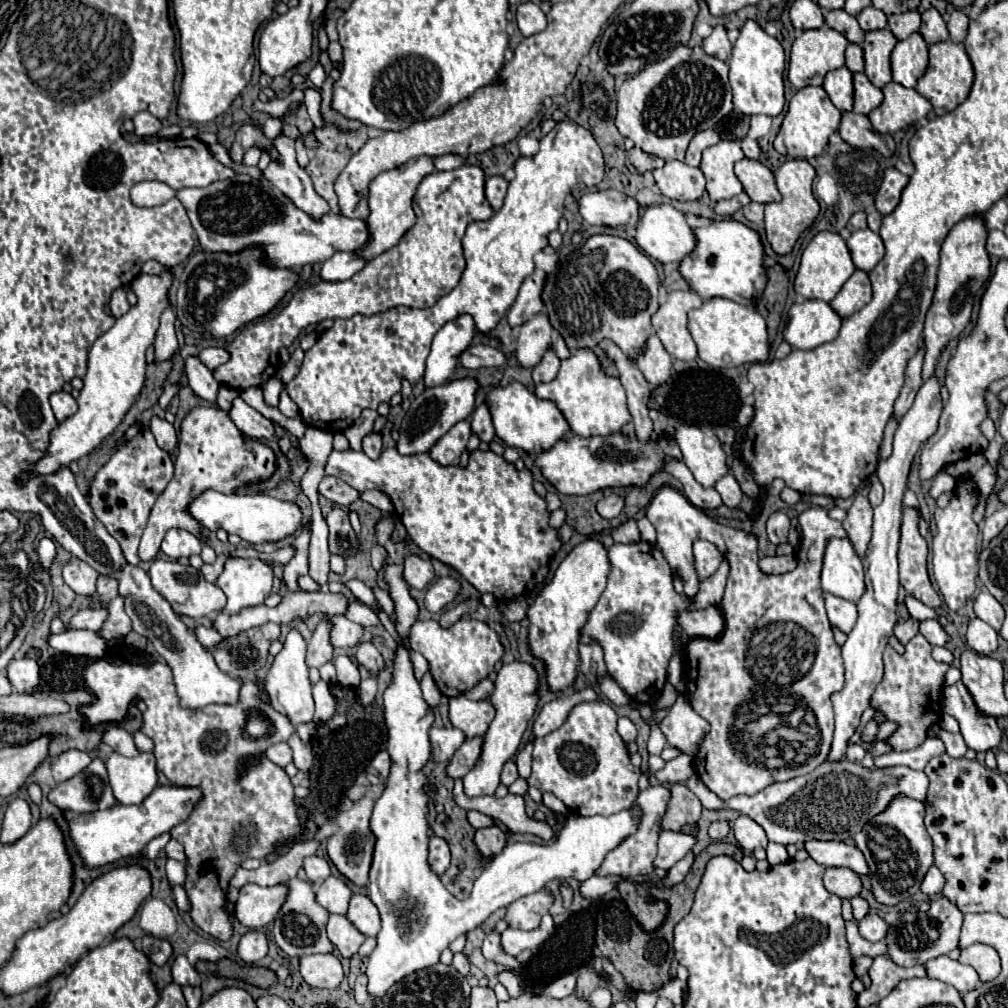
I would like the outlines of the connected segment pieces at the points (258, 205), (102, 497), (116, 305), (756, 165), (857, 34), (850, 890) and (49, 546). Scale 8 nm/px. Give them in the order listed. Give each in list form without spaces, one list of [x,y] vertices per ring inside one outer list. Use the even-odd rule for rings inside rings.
[[[244,173],[228,181],[216,181],[204,189],[180,189],[176,197],[186,207],[204,251],[236,253],[244,247],[264,247],[268,265],[300,269],[308,263],[322,263],[336,251],[356,251],[368,243],[368,223],[364,219],[328,213],[322,221],[314,221],[296,209],[272,183],[256,181]]]
[[[142,429],[130,443],[118,447],[112,459],[98,471],[90,487],[90,505],[94,515],[104,523],[108,533],[120,543],[128,565],[138,565],[138,543],[148,521],[150,509],[160,493],[172,481],[174,463],[172,455],[158,447],[150,429]]]
[[[116,289],[112,293],[112,301],[110,301],[110,311],[115,318],[119,318],[122,315],[126,314],[130,309],[130,303],[126,301],[126,293],[124,289]]]
[[[744,157],[742,161],[738,161],[734,165],[734,173],[740,179],[744,191],[748,193],[748,197],[752,201],[772,203],[772,201],[780,201],[782,199],[782,195],[780,195],[780,191],[776,187],[774,175],[764,163]]]
[[[838,9],[838,11],[826,11],[824,13],[824,19],[826,19],[826,25],[840,31],[850,43],[862,43],[864,41],[864,31],[860,29],[858,21],[854,15],[846,13],[844,9]]]
[[[828,867],[824,873],[824,887],[842,899],[852,899],[862,891],[862,881],[860,875],[848,867]]]
[[[42,539],[42,541],[38,543],[38,555],[40,555],[40,565],[48,569],[50,563],[52,563],[52,559],[54,559],[54,555],[56,555],[56,551],[54,551],[54,541],[52,541],[52,539]]]

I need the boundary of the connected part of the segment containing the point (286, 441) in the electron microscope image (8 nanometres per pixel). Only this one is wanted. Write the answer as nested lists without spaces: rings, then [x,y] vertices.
[[[273,423],[275,432],[279,436],[279,449],[282,453],[286,453],[292,447],[290,434],[280,427],[277,423]]]

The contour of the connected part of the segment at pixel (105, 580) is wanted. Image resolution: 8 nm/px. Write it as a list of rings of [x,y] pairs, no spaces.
[[[100,575],[98,577],[98,595],[102,599],[102,603],[106,605],[110,599],[114,599],[118,593],[116,593],[116,581],[112,581],[112,577],[104,577]]]

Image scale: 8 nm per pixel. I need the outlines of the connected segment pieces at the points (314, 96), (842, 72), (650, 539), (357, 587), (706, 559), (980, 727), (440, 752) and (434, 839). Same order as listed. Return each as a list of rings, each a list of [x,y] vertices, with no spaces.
[[[306,87],[306,89],[304,89],[304,95],[306,95],[306,97],[304,97],[304,105],[306,105],[308,113],[310,113],[310,119],[314,121],[314,127],[316,127],[316,125],[320,125],[320,129],[326,127],[326,121],[320,117],[320,101],[322,101],[320,91],[314,89],[314,87]]]
[[[840,67],[836,71],[830,71],[824,77],[824,91],[832,99],[832,103],[840,111],[852,111],[854,103],[854,85],[852,85],[852,71],[848,67]]]
[[[642,517],[642,519],[638,521],[638,529],[640,529],[642,541],[646,541],[646,543],[650,543],[650,545],[656,543],[656,529],[652,527],[652,523],[650,523],[646,517]]]
[[[352,579],[352,581],[346,583],[346,585],[348,585],[348,589],[352,589],[352,593],[354,593],[360,601],[364,601],[366,605],[372,605],[372,607],[374,607],[374,595],[372,595],[372,591],[370,591],[362,581]]]
[[[696,541],[694,543],[694,563],[696,563],[698,577],[706,579],[718,569],[718,565],[722,563],[722,555],[718,553],[716,545],[708,541]]]
[[[962,681],[948,685],[944,689],[942,707],[948,715],[952,715],[958,721],[960,733],[970,749],[986,753],[986,751],[1000,747],[1002,731],[1000,731],[996,719],[982,717],[976,711],[974,701],[972,701],[968,689],[962,685]]]
[[[432,727],[430,729],[430,743],[432,743],[432,759],[434,761],[448,761],[456,749],[464,743],[464,731],[456,727]]]
[[[430,835],[430,855],[428,855],[428,863],[432,867],[434,873],[442,875],[448,865],[450,865],[450,849],[446,839],[438,837],[438,835]]]

